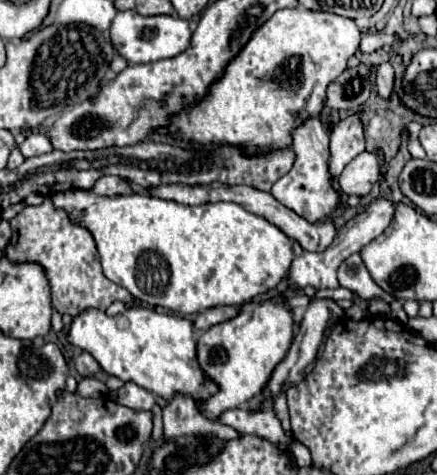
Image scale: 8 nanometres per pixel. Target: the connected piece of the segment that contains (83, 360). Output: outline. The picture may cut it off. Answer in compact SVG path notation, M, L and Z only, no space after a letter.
M83 351L81 355L75 357L75 369L77 369L79 375L83 375L83 377L91 377L91 375L95 375L95 373L99 371L99 365L97 365L97 361L95 361L89 353Z

